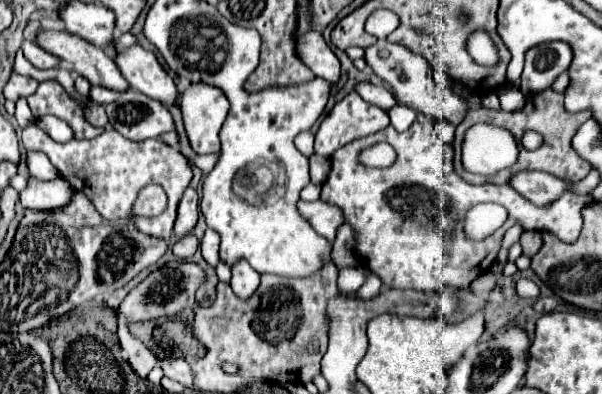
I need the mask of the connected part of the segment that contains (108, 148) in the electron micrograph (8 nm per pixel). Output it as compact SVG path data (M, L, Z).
M31 124L22 129L21 141L27 150L46 153L48 159L52 161L52 165L58 169L58 173L70 183L70 187L86 193L86 197L90 197L90 203L96 207L96 211L108 221L128 215L138 191L144 185L148 185L148 183L162 185L168 195L166 211L158 217L150 217L150 219L138 217L136 227L148 235L170 239L172 227L176 221L178 201L182 199L182 193L192 179L190 165L178 149L164 145L160 139L130 141L130 139L122 137L118 131L114 131L112 127L106 127L98 137L94 137L90 141L72 139L62 145L62 143L52 141L36 124Z

